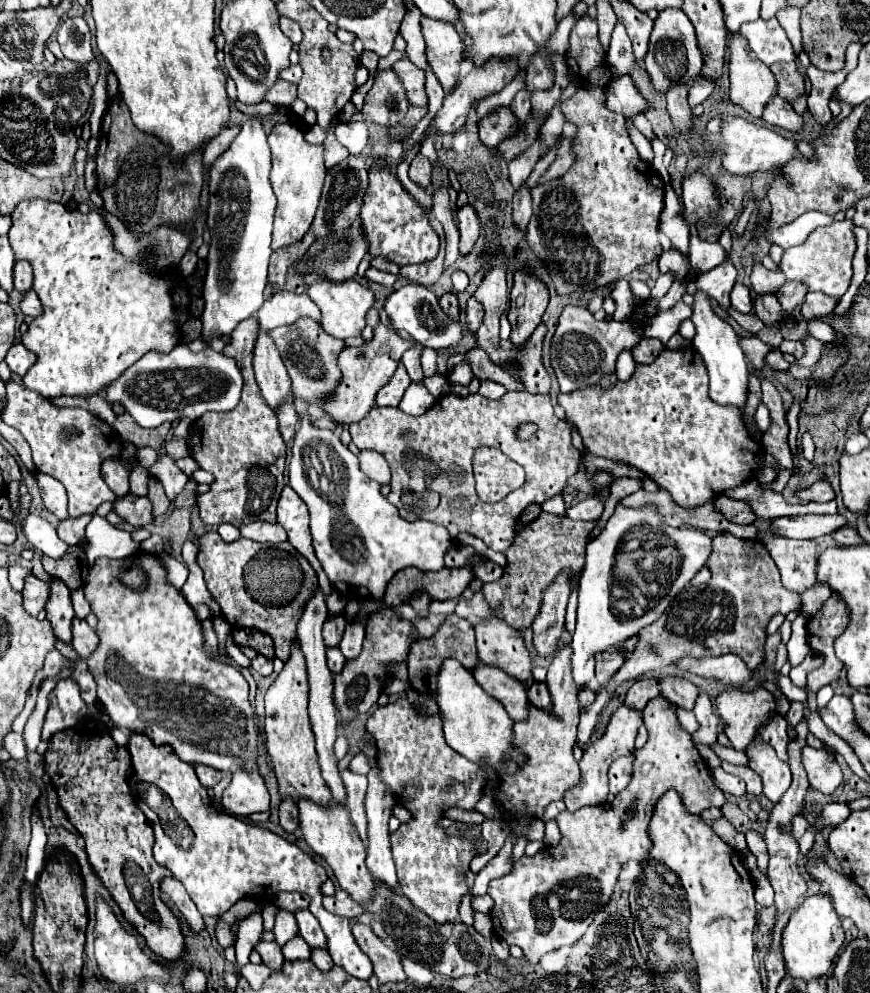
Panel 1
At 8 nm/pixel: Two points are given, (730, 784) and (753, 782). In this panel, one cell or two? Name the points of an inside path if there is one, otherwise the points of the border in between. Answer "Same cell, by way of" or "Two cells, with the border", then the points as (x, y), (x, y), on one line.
Two cells, with the border (721, 766), (728, 774), (737, 776), (744, 782), (746, 782), (747, 796)

